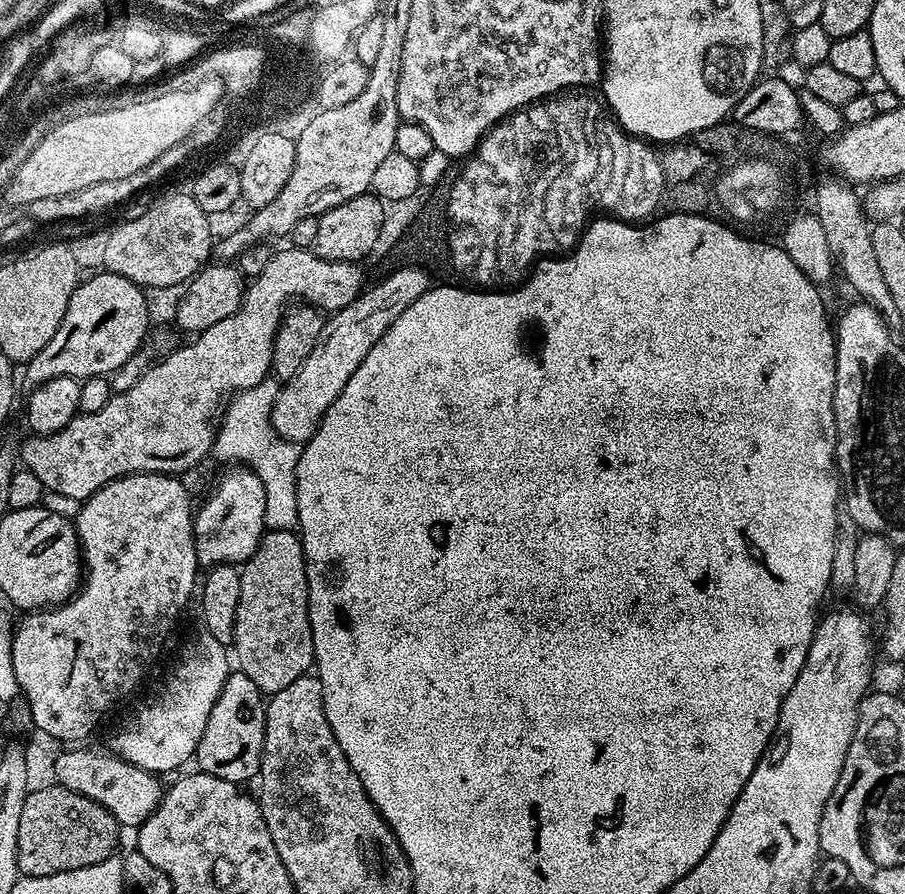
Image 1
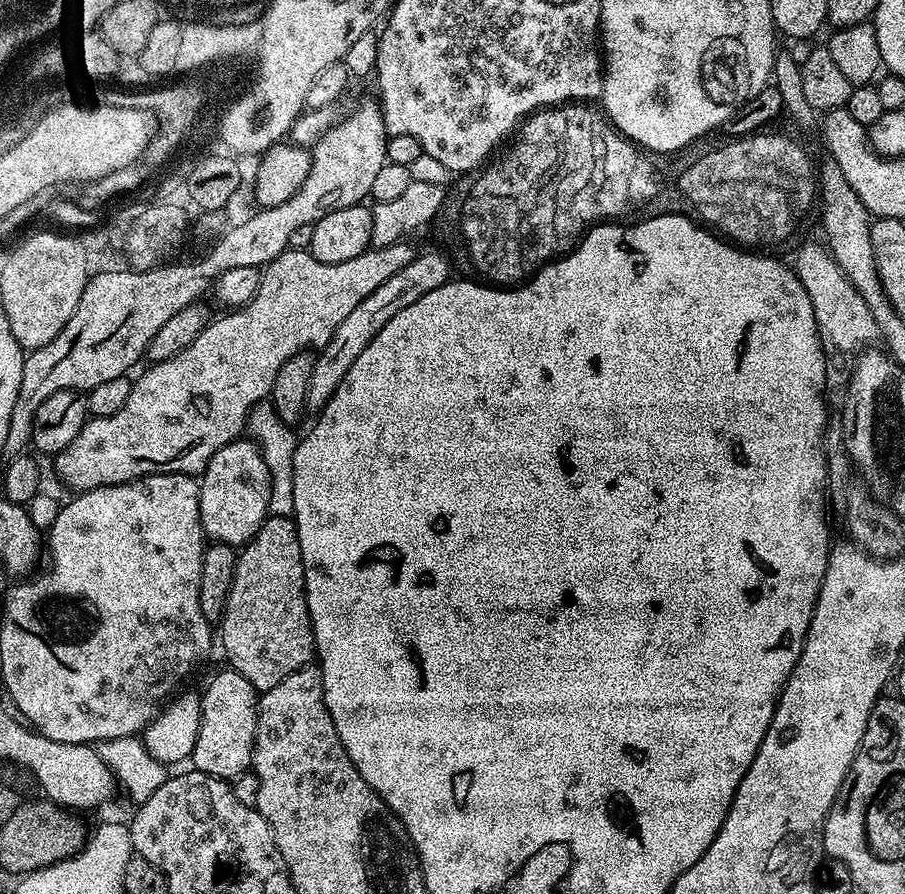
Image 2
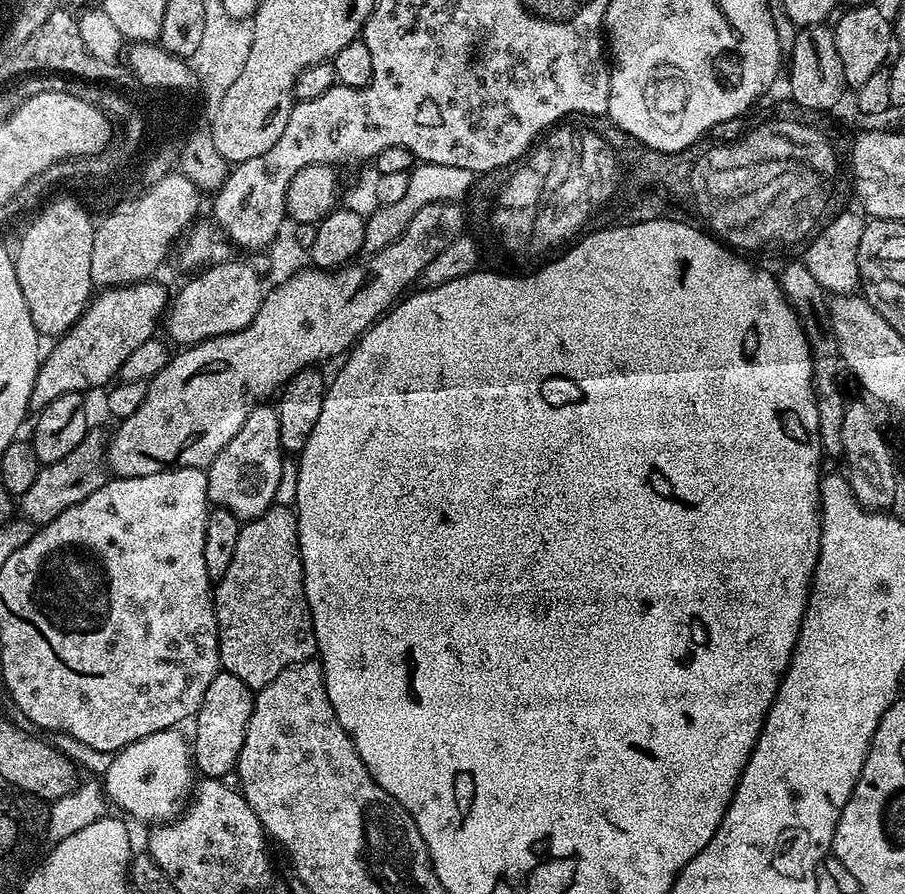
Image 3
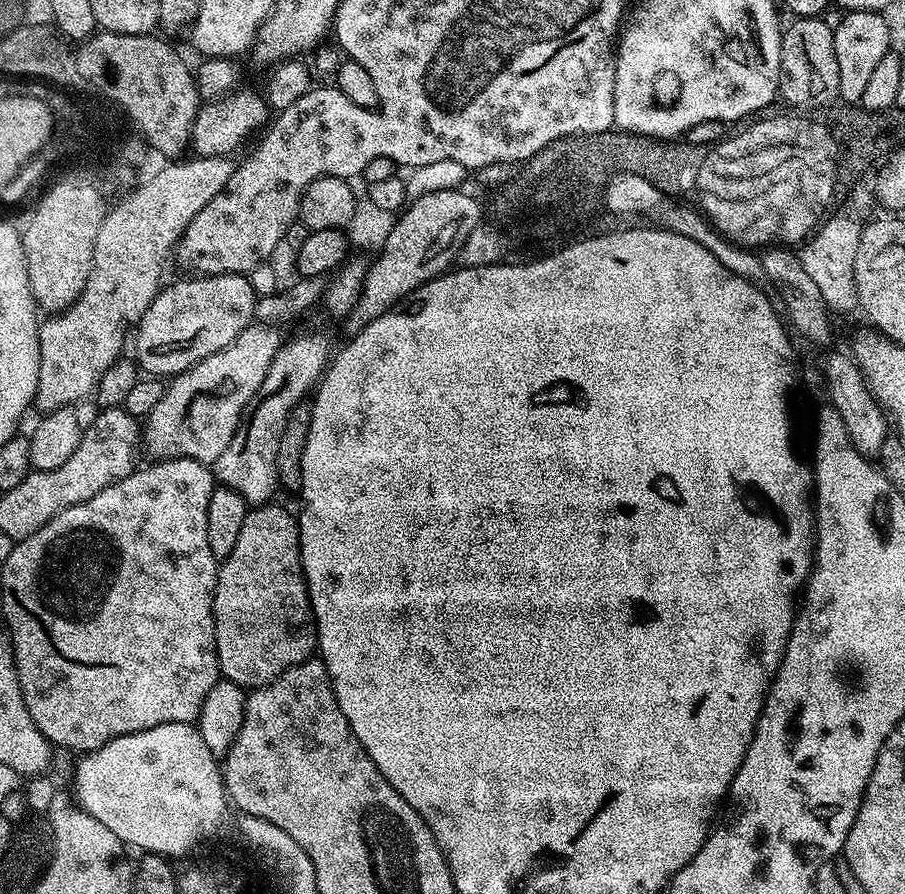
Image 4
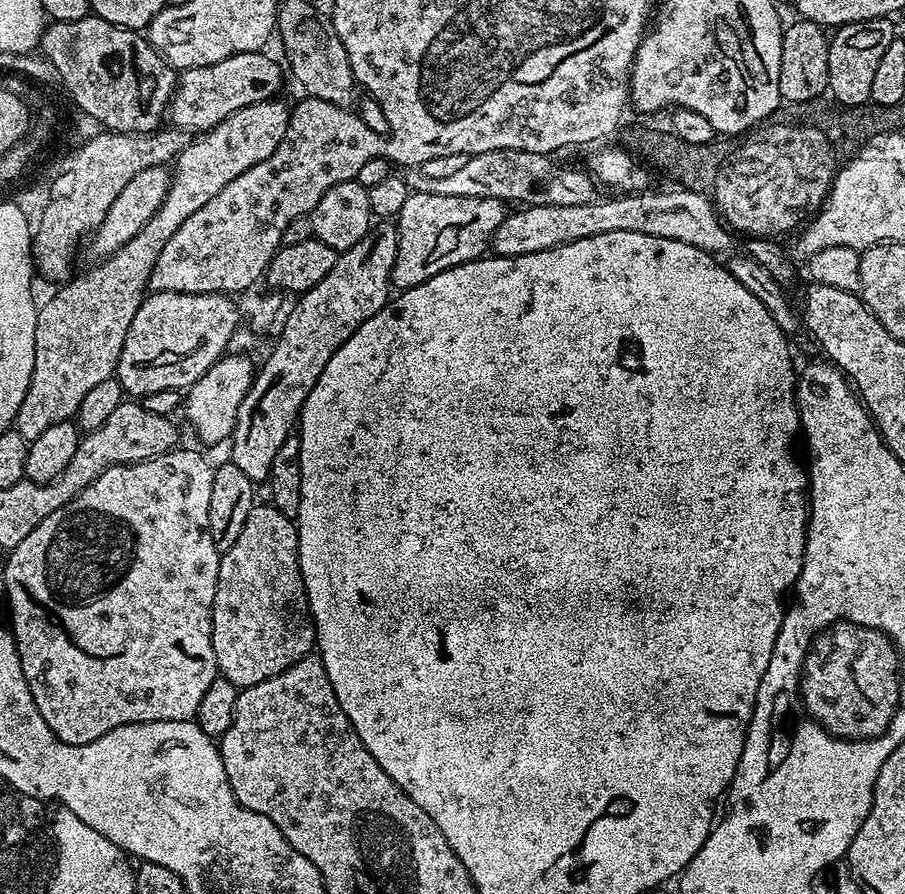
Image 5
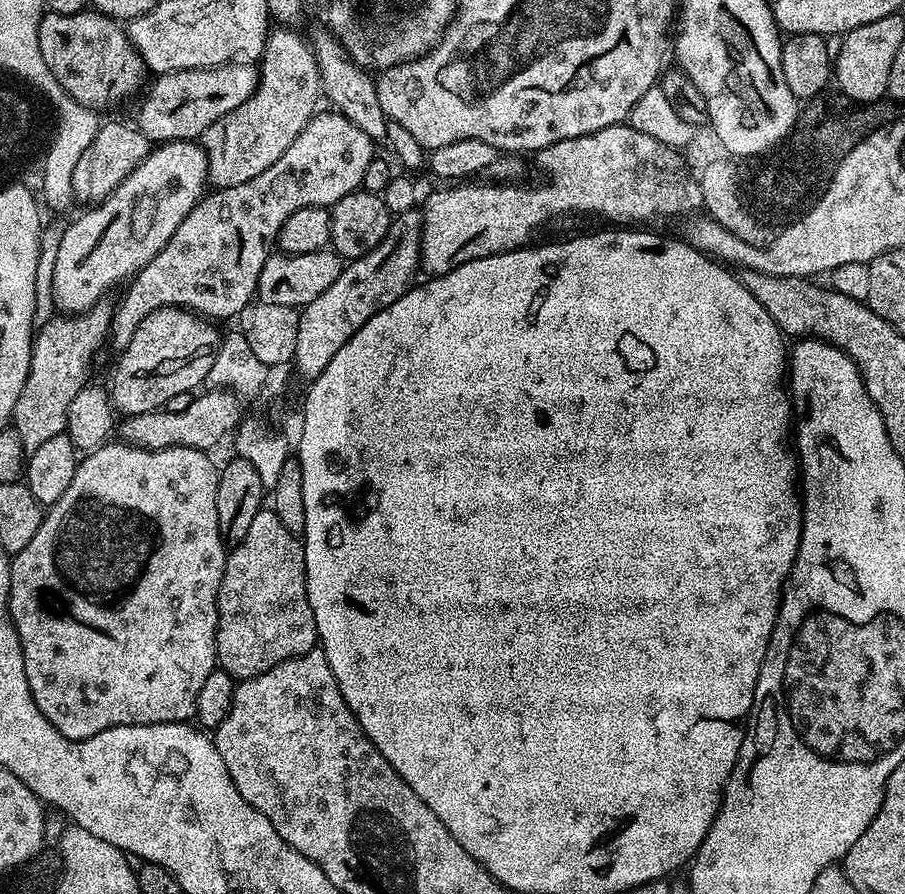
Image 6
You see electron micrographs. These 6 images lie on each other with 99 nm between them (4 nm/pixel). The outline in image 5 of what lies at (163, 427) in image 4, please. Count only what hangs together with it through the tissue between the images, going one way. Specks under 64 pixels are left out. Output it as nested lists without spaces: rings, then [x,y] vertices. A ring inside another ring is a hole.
[[[225,354],[216,361],[198,382],[187,389],[183,397],[182,412],[188,415],[190,423],[196,427],[196,436],[204,444],[220,444],[229,439],[236,429],[238,410],[242,406],[242,398],[250,390],[254,379],[254,364],[244,354]]]

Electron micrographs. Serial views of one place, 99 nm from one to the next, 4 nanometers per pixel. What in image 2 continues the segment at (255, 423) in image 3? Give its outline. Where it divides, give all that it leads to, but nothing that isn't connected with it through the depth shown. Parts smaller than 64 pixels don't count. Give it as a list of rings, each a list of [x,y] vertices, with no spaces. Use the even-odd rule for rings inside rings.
[[[237,438],[232,440],[210,462],[199,477],[200,485],[200,521],[204,527],[205,537],[209,541],[217,544],[230,544],[233,546],[243,546],[268,519],[270,513],[268,503],[272,497],[272,479],[266,458],[260,452],[260,448],[255,442],[248,438]]]

